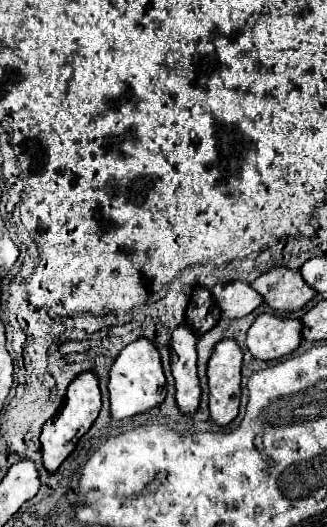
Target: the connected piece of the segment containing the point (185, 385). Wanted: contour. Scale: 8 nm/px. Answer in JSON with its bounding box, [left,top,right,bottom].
[170,324,200,414]

